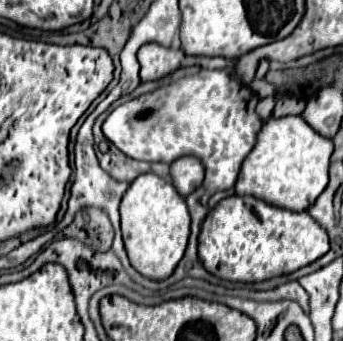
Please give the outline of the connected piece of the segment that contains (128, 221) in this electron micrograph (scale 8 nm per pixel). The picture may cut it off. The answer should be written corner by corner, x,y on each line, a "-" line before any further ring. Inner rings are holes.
147,172
127,188
127,192
123,194
123,202
119,204
119,214
123,244
135,270
151,280
169,278
179,260
183,258
189,238
191,220
183,196
179,196
171,182

